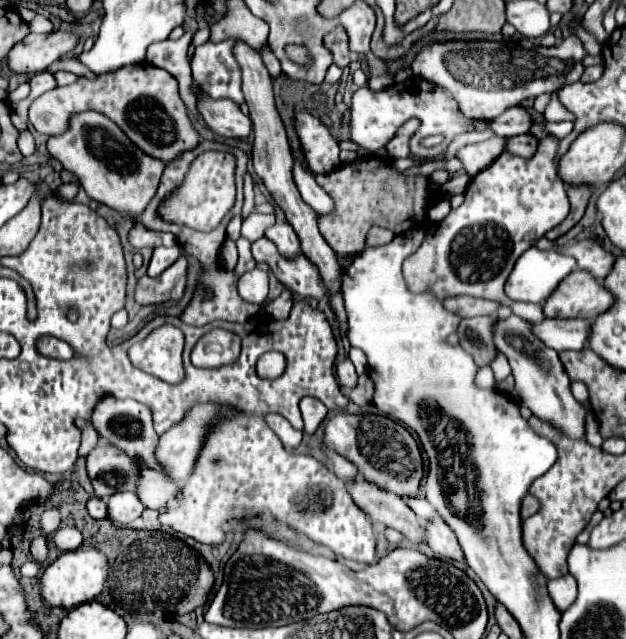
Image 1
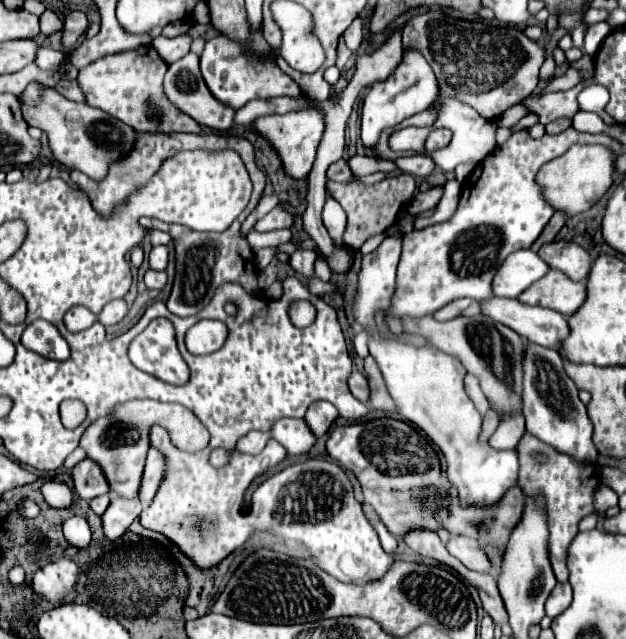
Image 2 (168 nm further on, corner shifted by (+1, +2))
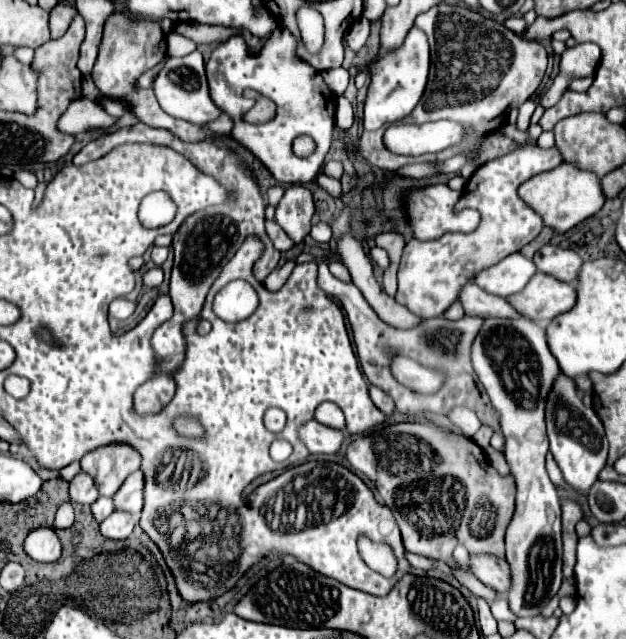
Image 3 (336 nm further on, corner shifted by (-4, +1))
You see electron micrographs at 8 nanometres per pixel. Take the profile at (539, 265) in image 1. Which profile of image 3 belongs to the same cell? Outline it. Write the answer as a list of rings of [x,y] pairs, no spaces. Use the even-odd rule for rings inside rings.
[[[516,252],[516,254],[506,256],[498,264],[478,272],[474,282],[490,294],[508,298],[508,296],[520,292],[534,274],[536,274],[534,262],[526,256],[522,256],[520,252]]]

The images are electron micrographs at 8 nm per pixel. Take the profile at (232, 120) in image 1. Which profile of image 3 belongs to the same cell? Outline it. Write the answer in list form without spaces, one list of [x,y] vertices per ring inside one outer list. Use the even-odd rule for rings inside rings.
[[[194,50],[192,54],[182,56],[182,58],[170,58],[154,80],[154,92],[156,92],[156,98],[164,112],[168,112],[174,118],[192,122],[196,126],[206,126],[206,124],[218,120],[218,116],[222,114],[222,110],[210,98],[206,74],[204,74],[204,60],[198,50]]]

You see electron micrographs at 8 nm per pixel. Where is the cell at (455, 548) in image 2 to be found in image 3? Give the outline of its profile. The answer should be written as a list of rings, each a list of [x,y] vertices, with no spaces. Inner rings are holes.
[[[472,554],[470,570],[478,580],[492,586],[498,594],[506,594],[510,588],[508,562],[504,558],[494,558],[490,554]]]

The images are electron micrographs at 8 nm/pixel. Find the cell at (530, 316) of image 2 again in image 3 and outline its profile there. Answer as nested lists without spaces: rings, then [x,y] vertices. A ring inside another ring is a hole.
[[[474,282],[466,284],[466,288],[462,288],[458,300],[462,302],[466,314],[478,316],[484,320],[486,318],[522,318],[522,314],[518,314],[514,310],[514,306],[508,304],[506,298],[488,294],[486,290],[478,288]]]

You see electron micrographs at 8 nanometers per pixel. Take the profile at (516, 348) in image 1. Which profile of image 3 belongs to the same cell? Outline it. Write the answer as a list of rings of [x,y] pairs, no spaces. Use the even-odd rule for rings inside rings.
[[[562,372],[554,380],[550,396],[546,398],[546,426],[548,426],[550,452],[558,468],[562,470],[564,480],[580,494],[586,494],[590,486],[598,480],[598,474],[606,464],[608,440],[604,436],[604,426],[596,416],[596,412],[584,406],[576,382],[570,376],[564,376]]]

